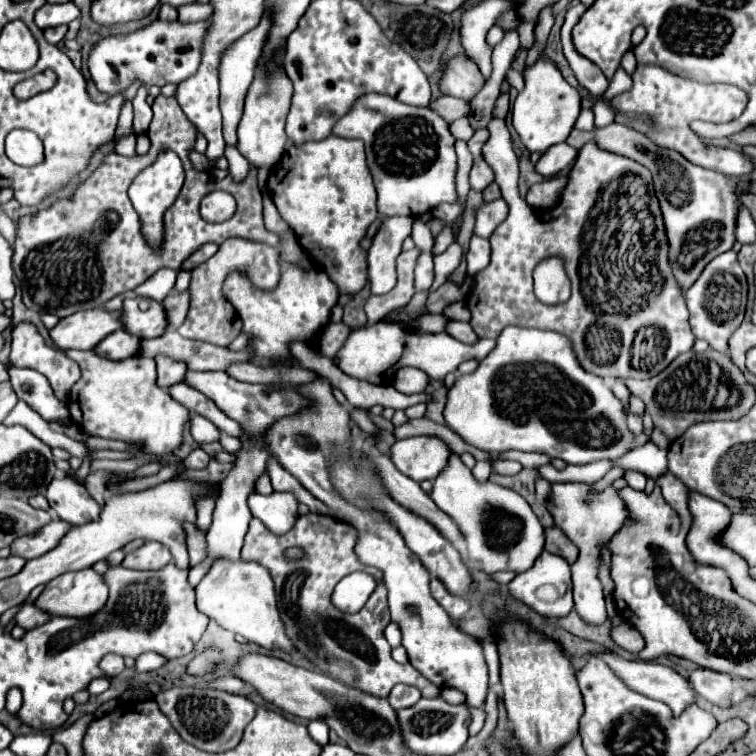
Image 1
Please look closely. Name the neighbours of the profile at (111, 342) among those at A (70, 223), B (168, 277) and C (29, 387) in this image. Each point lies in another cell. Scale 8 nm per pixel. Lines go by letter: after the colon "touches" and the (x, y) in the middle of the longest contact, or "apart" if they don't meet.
A: apart
B: apart
C: apart

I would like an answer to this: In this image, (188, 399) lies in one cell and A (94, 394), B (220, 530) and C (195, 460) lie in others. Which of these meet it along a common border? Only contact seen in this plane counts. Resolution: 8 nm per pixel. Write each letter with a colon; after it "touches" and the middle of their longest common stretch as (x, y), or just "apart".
A: touches (178, 401)
B: touches (215, 405)
C: apart

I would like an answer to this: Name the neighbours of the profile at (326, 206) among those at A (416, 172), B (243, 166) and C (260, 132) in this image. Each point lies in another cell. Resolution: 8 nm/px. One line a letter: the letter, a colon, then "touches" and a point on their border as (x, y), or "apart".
A: touches (367, 166)
B: apart
C: touches (281, 157)

